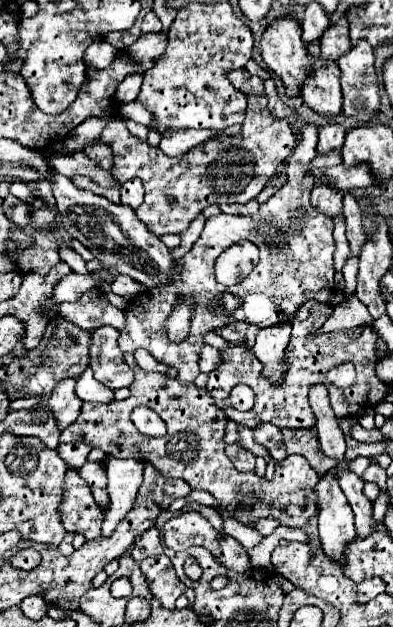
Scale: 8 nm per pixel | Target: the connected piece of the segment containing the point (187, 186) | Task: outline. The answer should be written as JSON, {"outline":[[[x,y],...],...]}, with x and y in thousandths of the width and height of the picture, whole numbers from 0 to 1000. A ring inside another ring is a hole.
{"outline":[[[626,110],[580,116],[580,126],[626,152],[636,167],[631,187],[621,190],[616,209],[606,215],[560,212],[534,225],[483,238],[473,247],[438,254],[422,250],[402,234],[336,219],[305,187],[285,187],[260,209],[254,225],[280,228],[290,244],[290,285],[305,293],[323,289],[328,278],[361,285],[372,311],[366,324],[346,333],[346,343],[402,378],[417,372],[468,372],[529,327],[641,321],[697,282],[707,263],[723,260],[748,238],[753,222],[728,193],[697,190],[677,174],[682,155],[672,148],[667,126],[636,120]]]}

